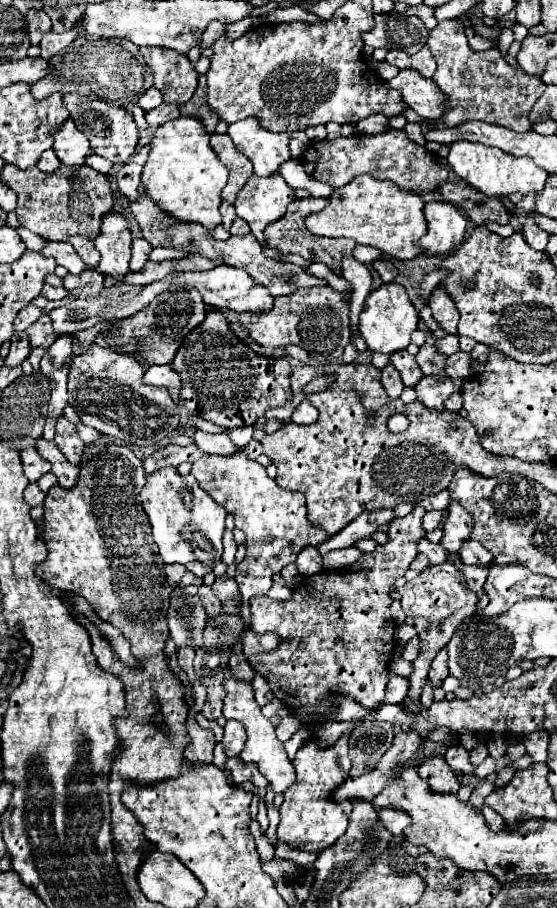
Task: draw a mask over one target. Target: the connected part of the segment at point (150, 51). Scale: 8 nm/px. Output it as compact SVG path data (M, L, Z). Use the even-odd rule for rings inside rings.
M140 47L140 53L154 73L154 87L162 93L164 103L190 101L198 85L198 73L186 55L162 47Z

